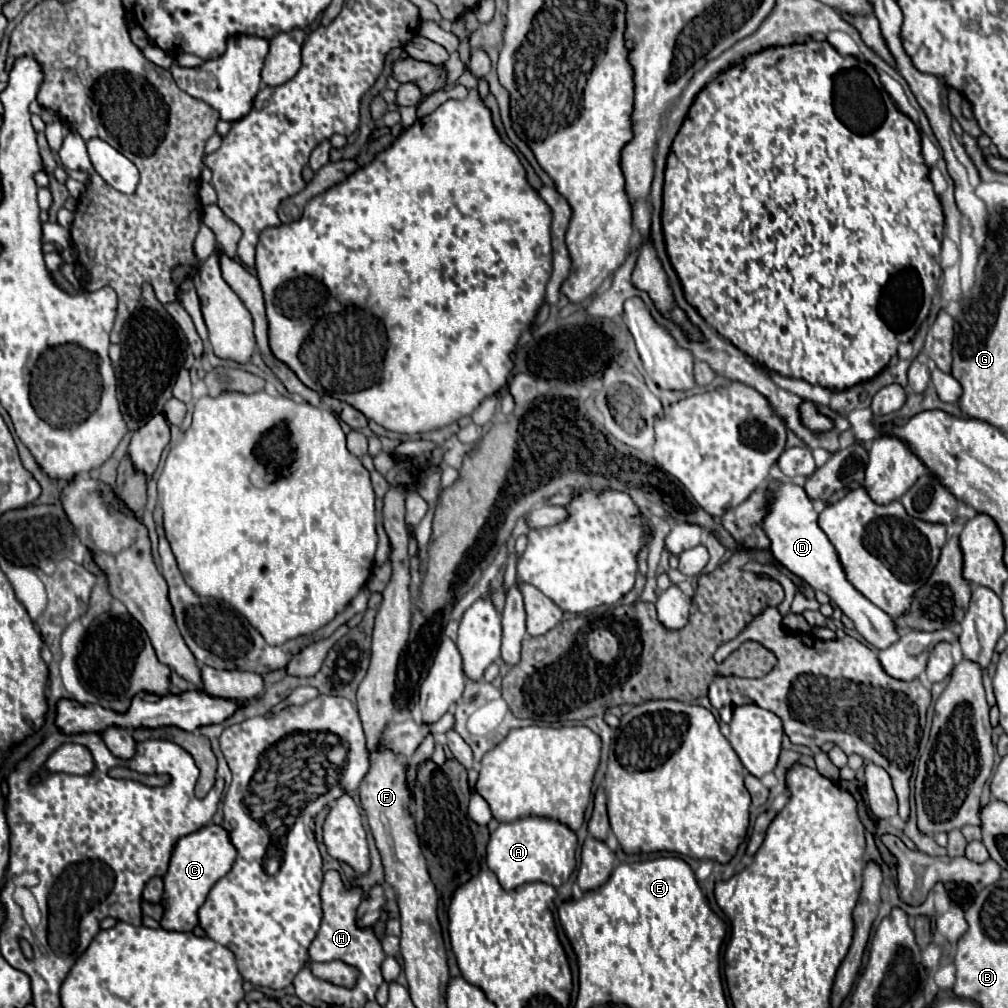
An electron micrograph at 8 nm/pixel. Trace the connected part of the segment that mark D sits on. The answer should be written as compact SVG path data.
M777 478L767 482L767 514L763 516L761 528L771 540L771 552L775 560L783 564L787 570L791 570L795 576L799 576L803 582L807 582L813 590L823 590L825 594L829 594L829 598L843 610L843 614L847 614L855 622L857 632L869 644L873 644L877 650L883 650L889 648L895 640L899 640L891 616L885 614L881 608L877 608L873 602L869 602L845 578L837 552L829 542L829 538L825 536L825 532L819 528L813 502L801 486L781 482Z

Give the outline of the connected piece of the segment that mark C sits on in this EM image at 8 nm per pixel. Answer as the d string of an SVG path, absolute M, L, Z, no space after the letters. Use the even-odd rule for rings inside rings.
M211 824L207 828L201 828L199 832L193 832L191 836L183 836L183 840L175 844L169 870L163 878L165 892L161 900L161 906L163 906L161 926L167 930L175 930L175 932L191 932L199 924L197 910L205 902L211 886L231 870L235 856L237 852L231 846L229 836L221 826Z

